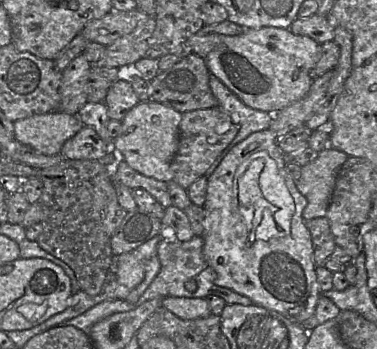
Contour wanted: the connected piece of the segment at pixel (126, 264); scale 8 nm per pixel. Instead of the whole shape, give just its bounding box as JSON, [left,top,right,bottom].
[104,252,145,300]

